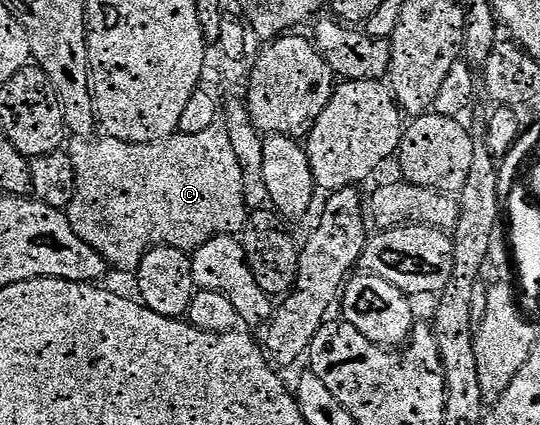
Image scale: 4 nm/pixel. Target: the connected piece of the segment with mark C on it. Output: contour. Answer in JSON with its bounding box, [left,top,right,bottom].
[67,125,251,273]

